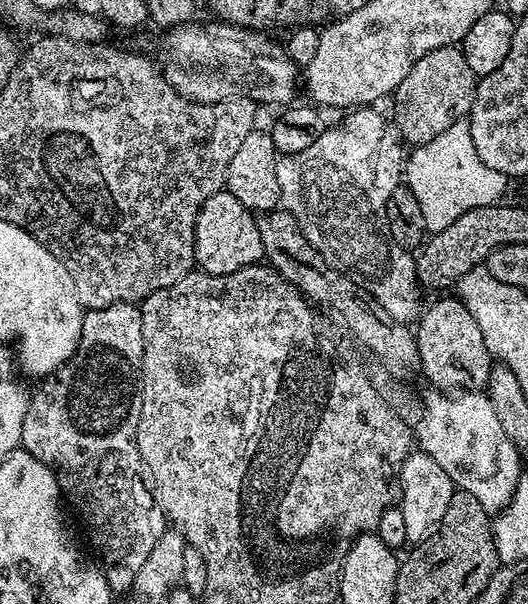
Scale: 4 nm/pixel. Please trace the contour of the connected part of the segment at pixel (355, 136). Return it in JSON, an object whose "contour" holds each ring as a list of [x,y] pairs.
{"contour":[[[376,107],[353,108],[347,117],[345,125],[337,129],[325,128],[324,133],[306,147],[306,151],[289,153],[277,160],[280,205],[296,220],[302,235],[306,235],[331,269],[337,269],[365,289],[377,305],[386,307],[393,321],[412,323],[422,312],[422,286],[416,280],[416,258],[409,250],[392,242],[386,227],[386,199],[390,199],[390,191],[401,184],[402,166],[406,161],[400,128],[395,120],[388,118],[387,121]]]}

